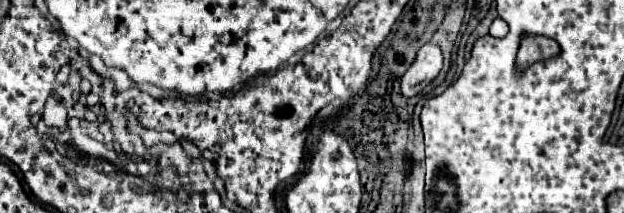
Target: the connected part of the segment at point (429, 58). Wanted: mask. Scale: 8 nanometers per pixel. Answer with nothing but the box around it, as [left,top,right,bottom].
[402,43,442,97]

